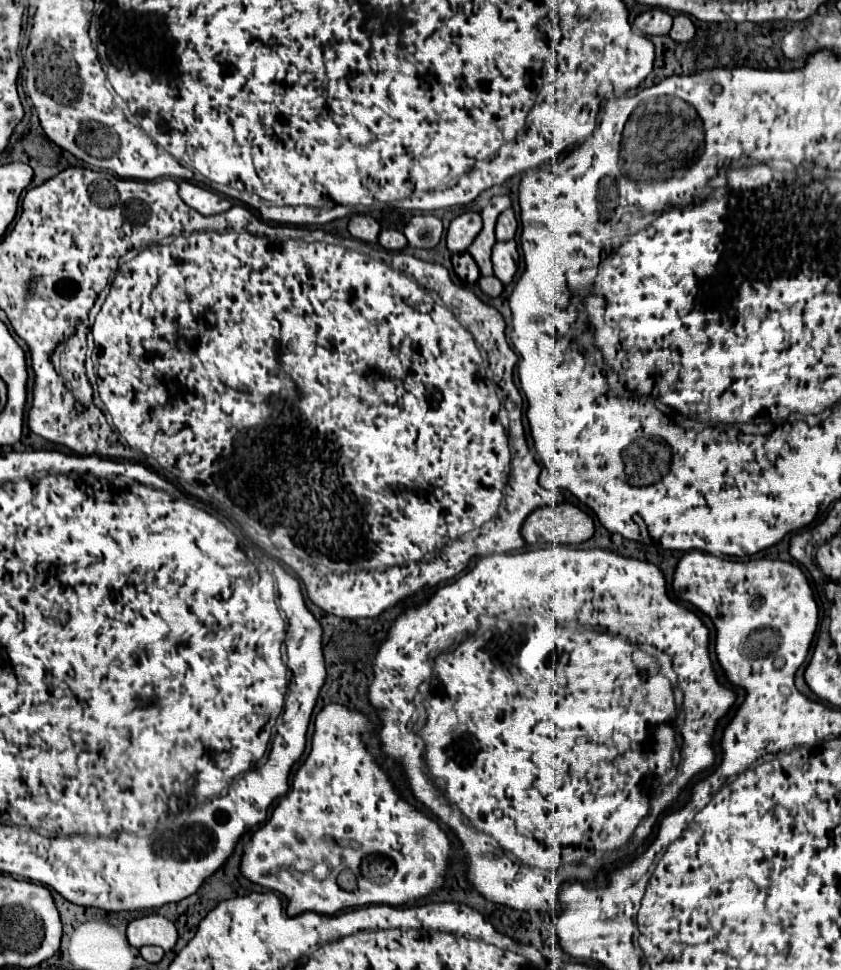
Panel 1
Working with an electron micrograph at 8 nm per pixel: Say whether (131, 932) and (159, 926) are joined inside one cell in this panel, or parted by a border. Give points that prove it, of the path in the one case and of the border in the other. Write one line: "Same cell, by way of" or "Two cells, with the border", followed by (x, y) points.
Same cell, by way of (145, 929)

